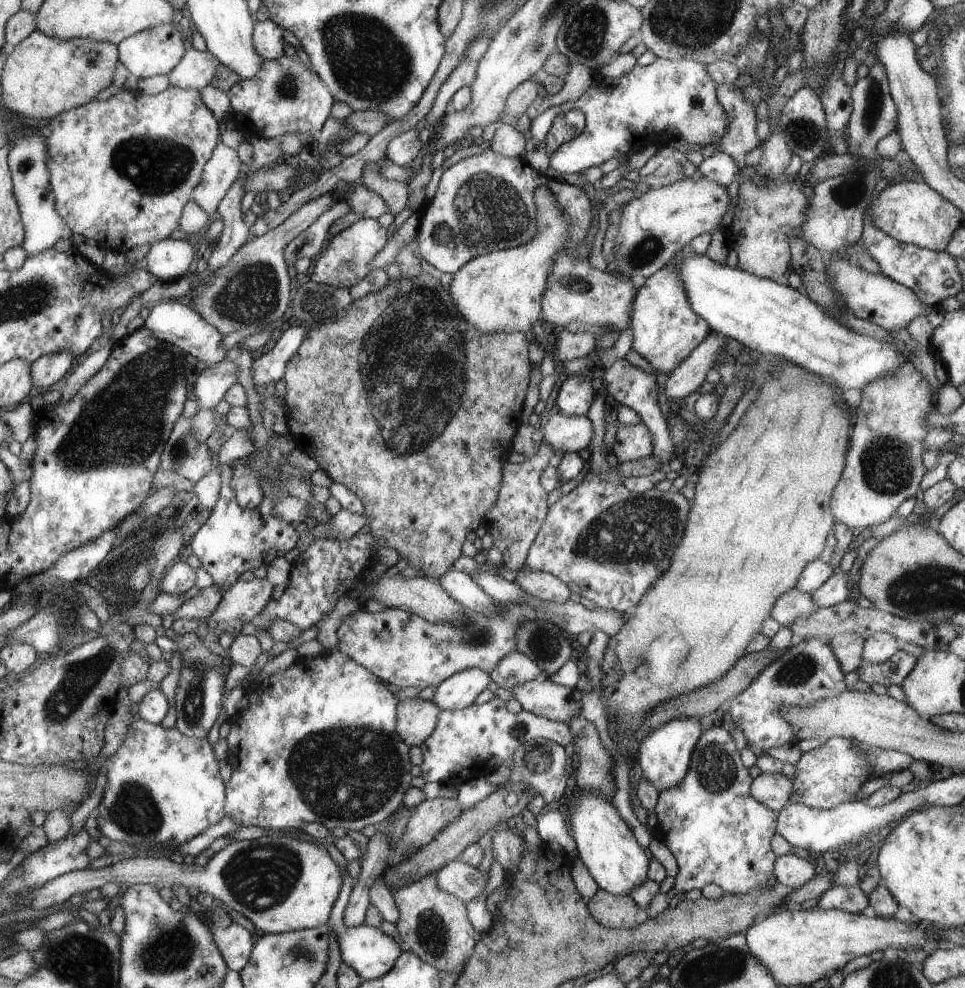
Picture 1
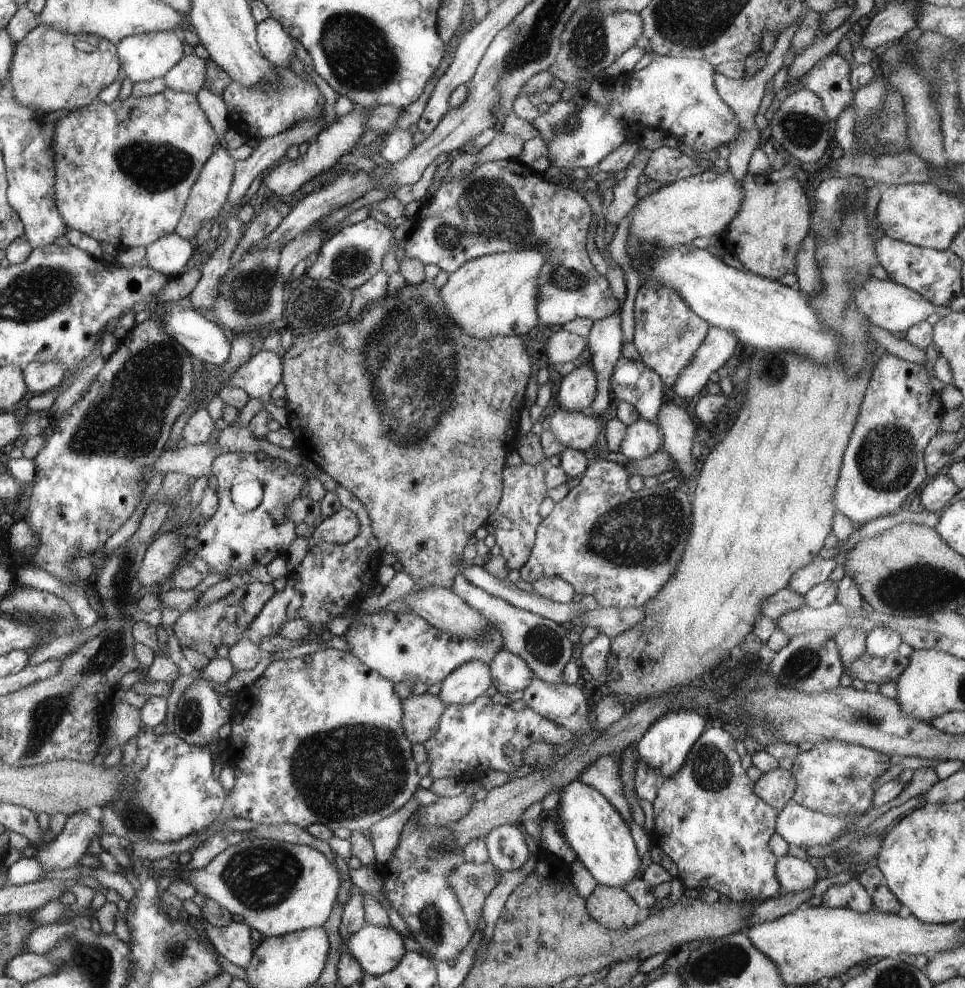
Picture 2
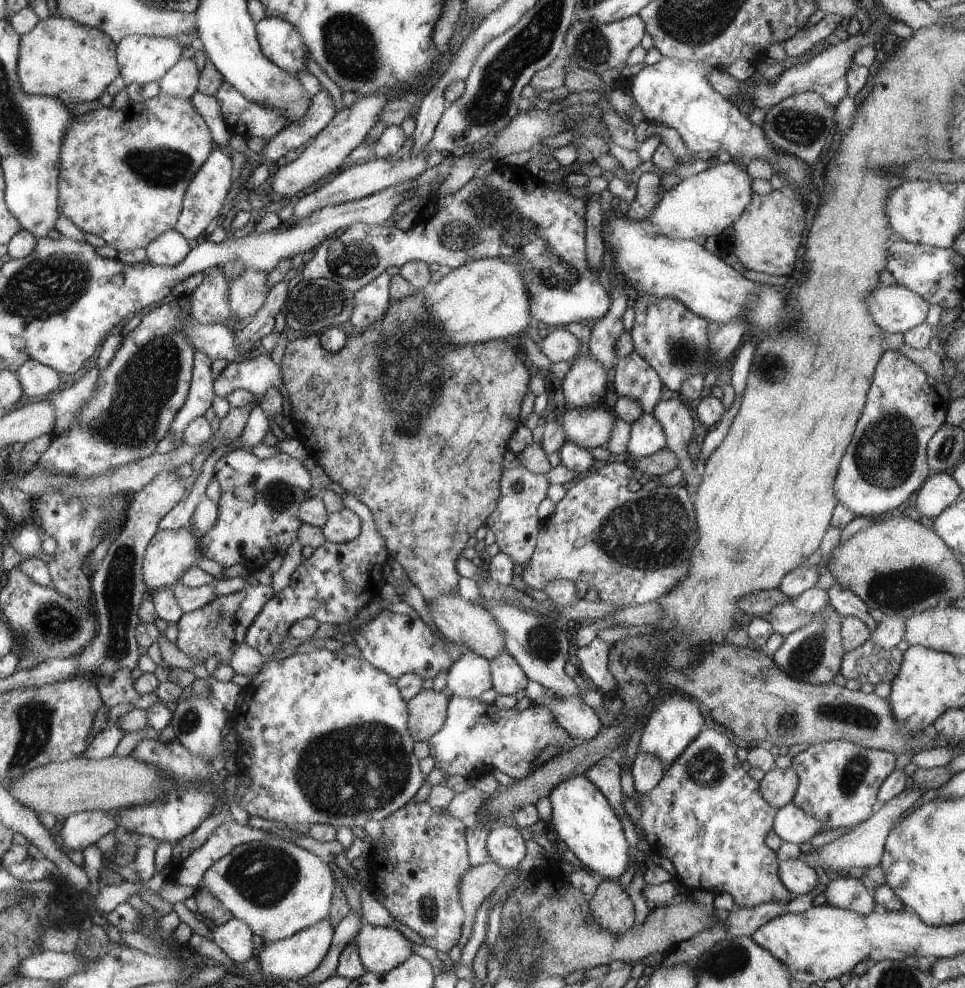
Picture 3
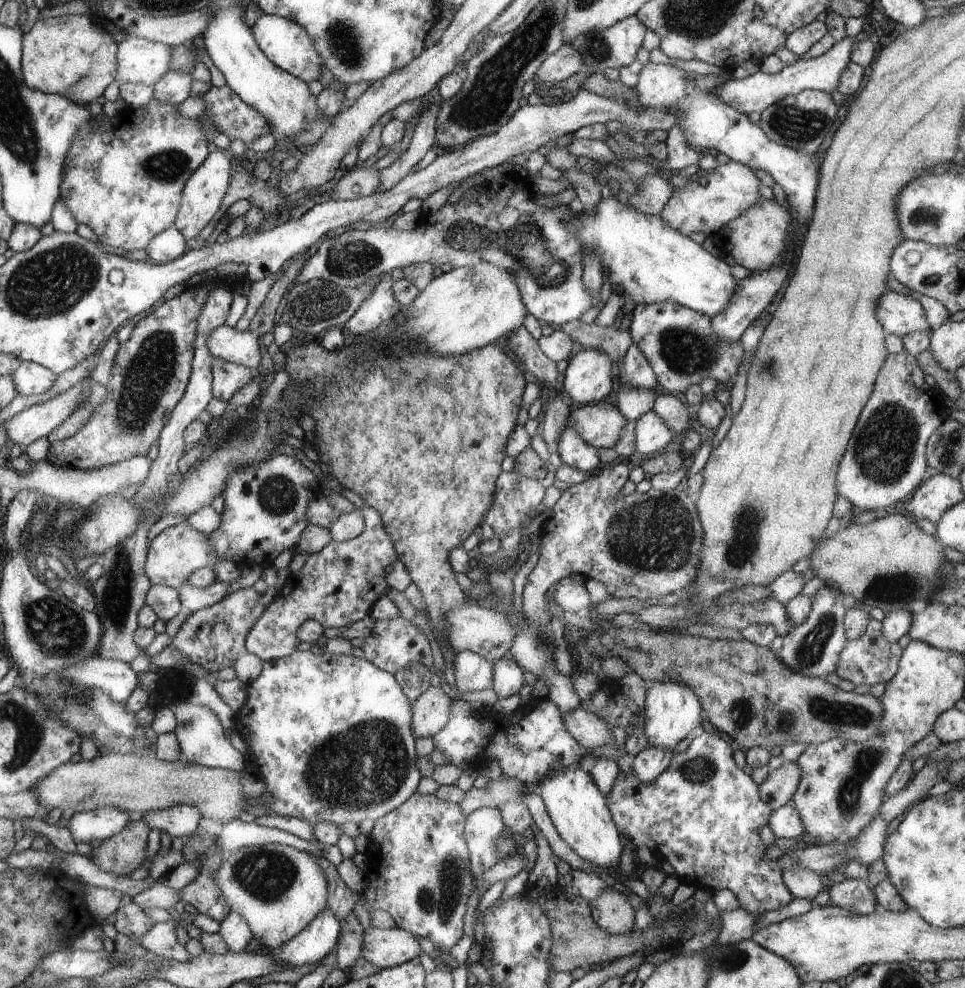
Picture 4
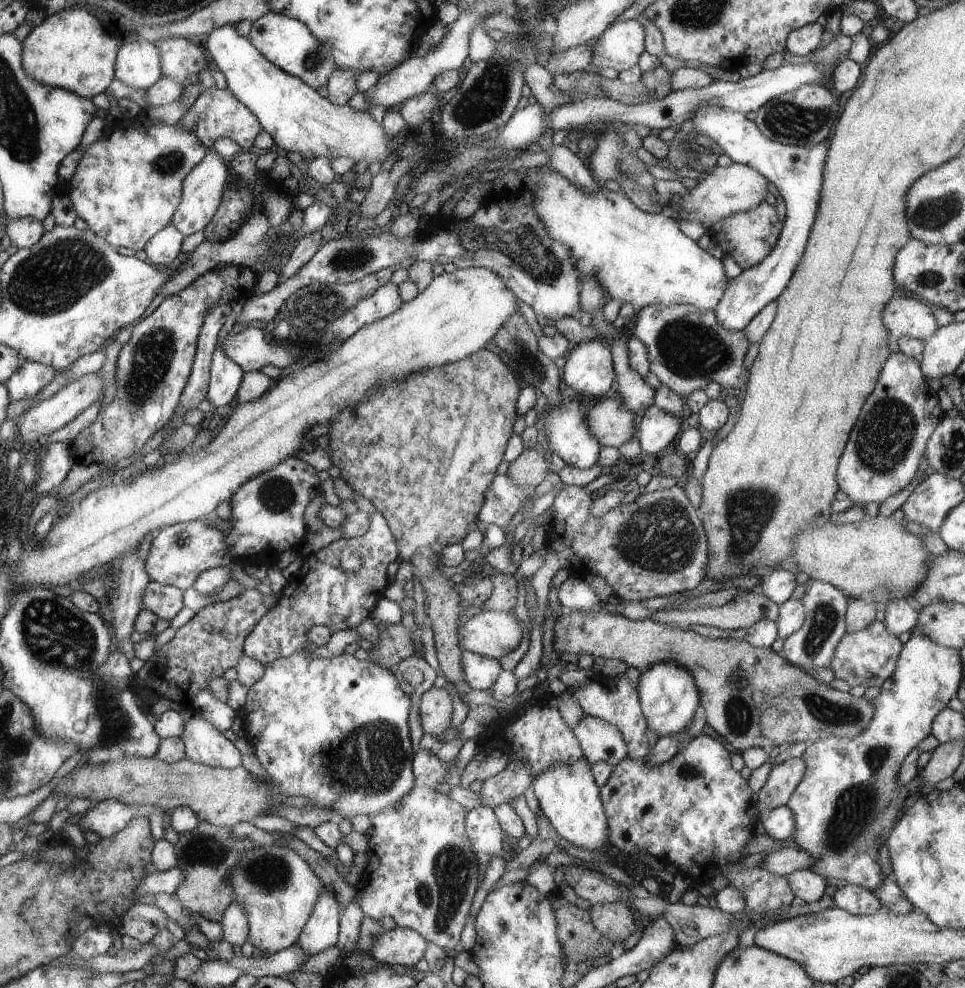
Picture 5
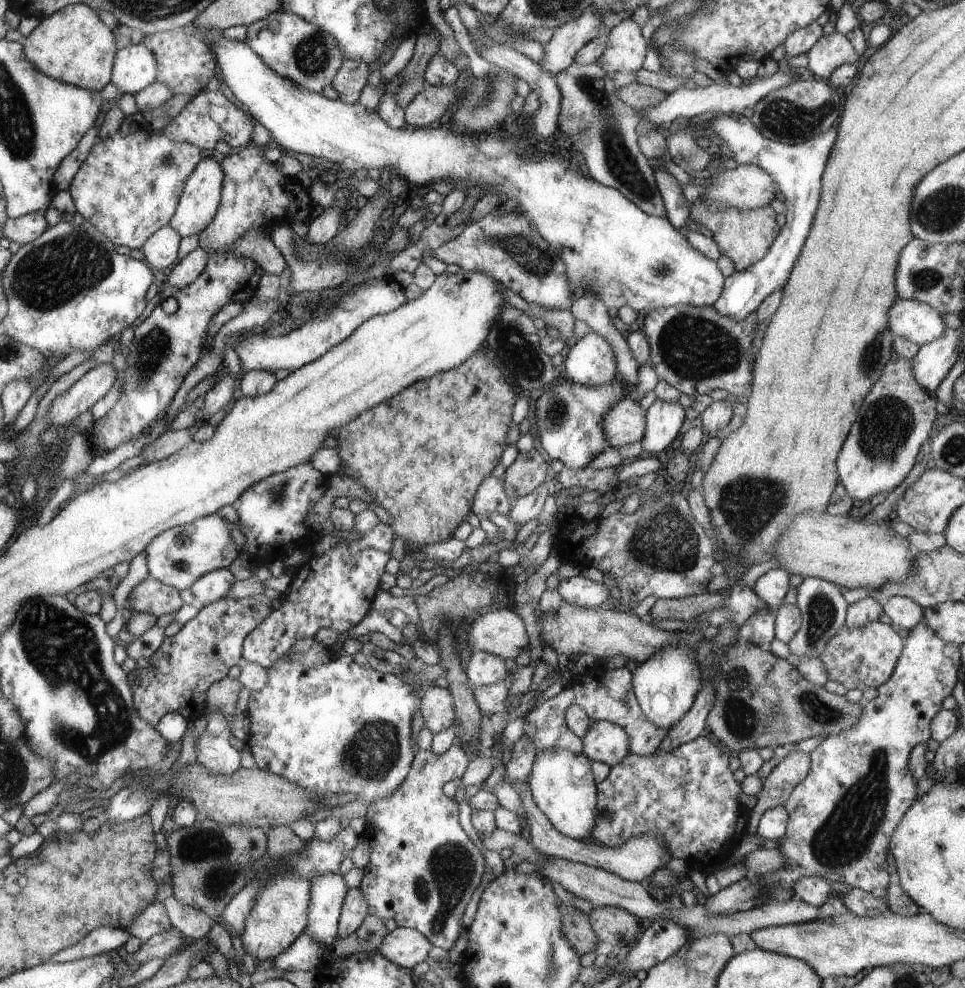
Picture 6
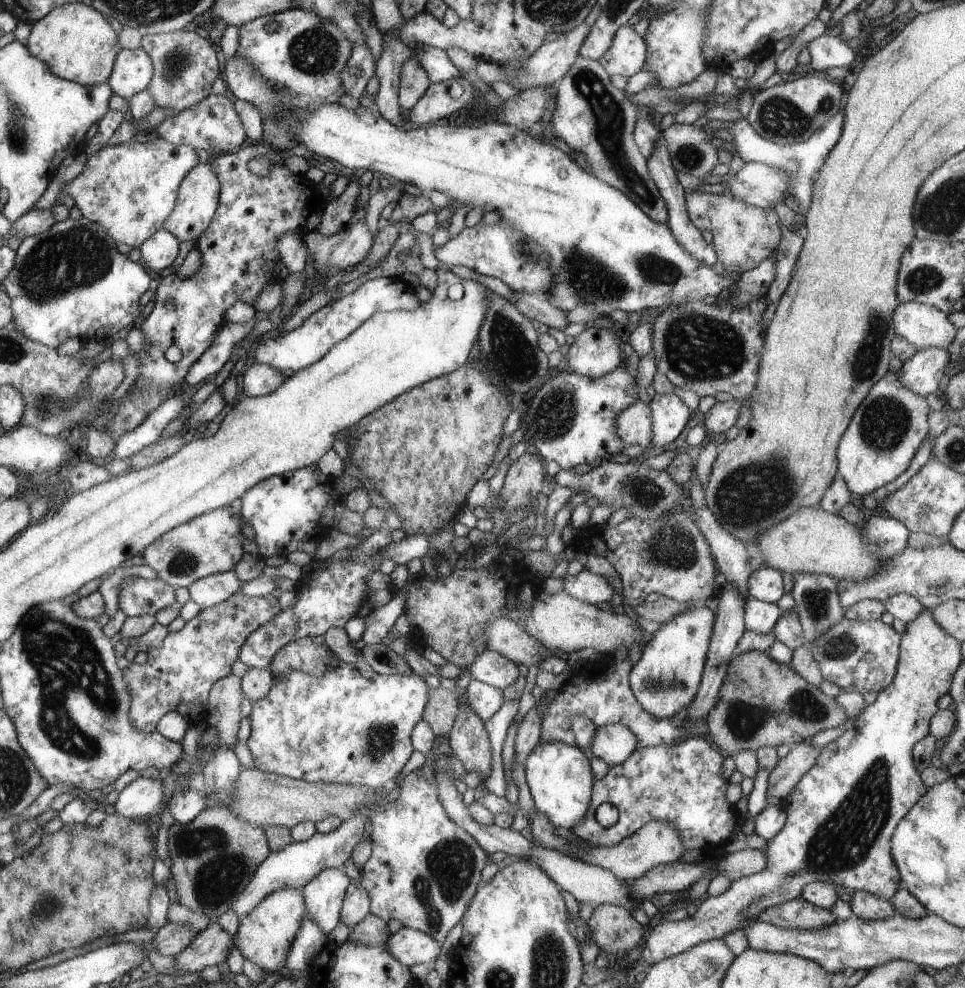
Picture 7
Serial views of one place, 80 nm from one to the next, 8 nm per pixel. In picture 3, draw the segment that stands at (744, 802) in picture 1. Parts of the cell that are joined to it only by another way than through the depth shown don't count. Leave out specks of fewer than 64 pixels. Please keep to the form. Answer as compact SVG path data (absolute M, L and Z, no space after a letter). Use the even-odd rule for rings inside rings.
M702 729L699 732L699 736L695 736L694 740L678 755L666 768L664 776L658 781L658 784L650 789L650 792L641 793L635 792L634 798L624 796L622 799L621 808L625 808L627 818L636 827L640 828L644 832L643 836L649 844L649 852L651 855L666 856L676 869L675 879L689 891L689 893L695 890L707 890L714 895L718 893L728 893L734 897L735 903L738 908L752 908L764 903L781 902L786 905L792 900L791 892L784 886L784 883L780 880L778 874L778 867L780 860L776 856L776 852L770 849L765 843L764 839L770 830L773 829L773 822L777 813L775 808L772 808L766 800L762 798L759 791L759 782L752 779L748 775L748 772L742 768L742 764L738 762L736 757L737 745L735 745L730 738L724 733L718 732L715 729Z

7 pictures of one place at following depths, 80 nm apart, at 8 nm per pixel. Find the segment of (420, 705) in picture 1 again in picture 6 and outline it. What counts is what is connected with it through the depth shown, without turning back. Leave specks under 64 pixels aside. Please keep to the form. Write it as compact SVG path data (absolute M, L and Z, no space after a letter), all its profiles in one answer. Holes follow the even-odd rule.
M434 685L424 688L420 694L423 726L429 728L433 735L448 730L456 719L456 702L453 700L453 693L447 688Z

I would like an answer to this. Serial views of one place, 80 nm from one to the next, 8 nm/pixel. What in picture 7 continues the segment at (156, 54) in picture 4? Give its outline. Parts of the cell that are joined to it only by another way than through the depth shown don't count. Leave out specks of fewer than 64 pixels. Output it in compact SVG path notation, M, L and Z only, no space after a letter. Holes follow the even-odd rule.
M142 47L122 49L116 58L116 65L108 83L115 95L127 101L149 87L153 79L153 60Z

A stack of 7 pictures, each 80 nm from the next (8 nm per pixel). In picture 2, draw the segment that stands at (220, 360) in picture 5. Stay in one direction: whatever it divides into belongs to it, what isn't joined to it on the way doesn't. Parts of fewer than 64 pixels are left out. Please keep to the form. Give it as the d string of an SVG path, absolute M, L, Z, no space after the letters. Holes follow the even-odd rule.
M260 351L256 356L248 359L237 371L233 372L231 381L222 387L236 387L244 389L249 395L259 400L263 408L281 427L288 428L287 410L285 406L276 407L270 402L270 392L276 384L282 382L283 357L276 352Z

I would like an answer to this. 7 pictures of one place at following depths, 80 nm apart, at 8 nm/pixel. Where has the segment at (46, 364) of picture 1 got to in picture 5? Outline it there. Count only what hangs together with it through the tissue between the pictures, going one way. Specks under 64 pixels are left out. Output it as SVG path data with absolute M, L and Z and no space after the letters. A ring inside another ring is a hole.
M34 361L26 362L6 382L11 403L17 400L30 400L31 397L36 396L44 386L51 382L55 372L52 366Z

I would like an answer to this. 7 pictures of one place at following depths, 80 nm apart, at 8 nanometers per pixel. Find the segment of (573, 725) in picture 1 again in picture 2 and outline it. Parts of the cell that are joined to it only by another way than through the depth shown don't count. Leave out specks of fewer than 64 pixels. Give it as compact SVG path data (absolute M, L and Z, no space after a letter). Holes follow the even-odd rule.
M601 756L579 776L584 784L595 788L610 804L617 808L625 823L630 826L634 822L628 801L624 797L622 781L619 775L619 764L614 756Z

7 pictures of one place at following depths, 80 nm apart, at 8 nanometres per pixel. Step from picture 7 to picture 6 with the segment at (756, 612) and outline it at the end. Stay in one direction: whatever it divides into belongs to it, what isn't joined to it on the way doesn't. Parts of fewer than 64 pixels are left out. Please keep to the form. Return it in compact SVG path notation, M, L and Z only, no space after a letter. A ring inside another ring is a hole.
M760 609L756 611L739 630L739 638L752 643L761 649L770 651L771 642L775 639L776 610Z

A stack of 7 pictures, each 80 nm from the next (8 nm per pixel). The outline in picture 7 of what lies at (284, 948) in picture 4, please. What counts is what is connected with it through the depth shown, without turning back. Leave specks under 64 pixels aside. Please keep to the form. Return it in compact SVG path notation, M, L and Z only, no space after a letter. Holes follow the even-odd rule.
M340 867L322 870L300 889L311 917L326 934L341 921L341 908L350 883L351 878Z

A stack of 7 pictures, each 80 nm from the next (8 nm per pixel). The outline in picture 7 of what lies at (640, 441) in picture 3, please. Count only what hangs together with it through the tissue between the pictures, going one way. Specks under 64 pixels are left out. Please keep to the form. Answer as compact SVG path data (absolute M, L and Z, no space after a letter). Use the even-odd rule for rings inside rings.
M656 393L651 396L653 446L662 448L672 443L686 428L692 410L675 394Z

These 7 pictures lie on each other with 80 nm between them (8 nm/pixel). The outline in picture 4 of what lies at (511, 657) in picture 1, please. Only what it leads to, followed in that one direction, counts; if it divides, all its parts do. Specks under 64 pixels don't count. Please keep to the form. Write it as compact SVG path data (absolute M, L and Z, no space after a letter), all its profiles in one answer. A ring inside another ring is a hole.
M502 658L502 661L494 663L494 680L491 688L499 698L508 698L512 694L520 693L520 688L526 684L523 668L508 658Z

